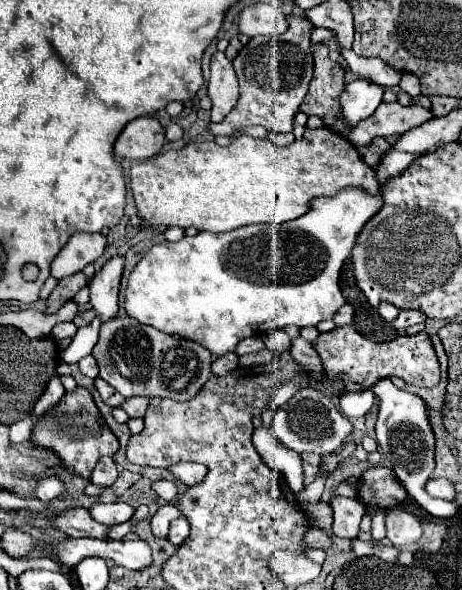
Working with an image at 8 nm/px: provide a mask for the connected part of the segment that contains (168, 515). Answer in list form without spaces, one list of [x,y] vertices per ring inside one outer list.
[[[168,503],[168,505],[160,507],[160,509],[154,513],[154,517],[152,517],[152,533],[154,533],[156,537],[162,537],[162,539],[164,539],[164,537],[168,535],[170,521],[174,521],[174,519],[178,519],[178,517],[180,517],[180,511],[178,511],[176,505]]]

